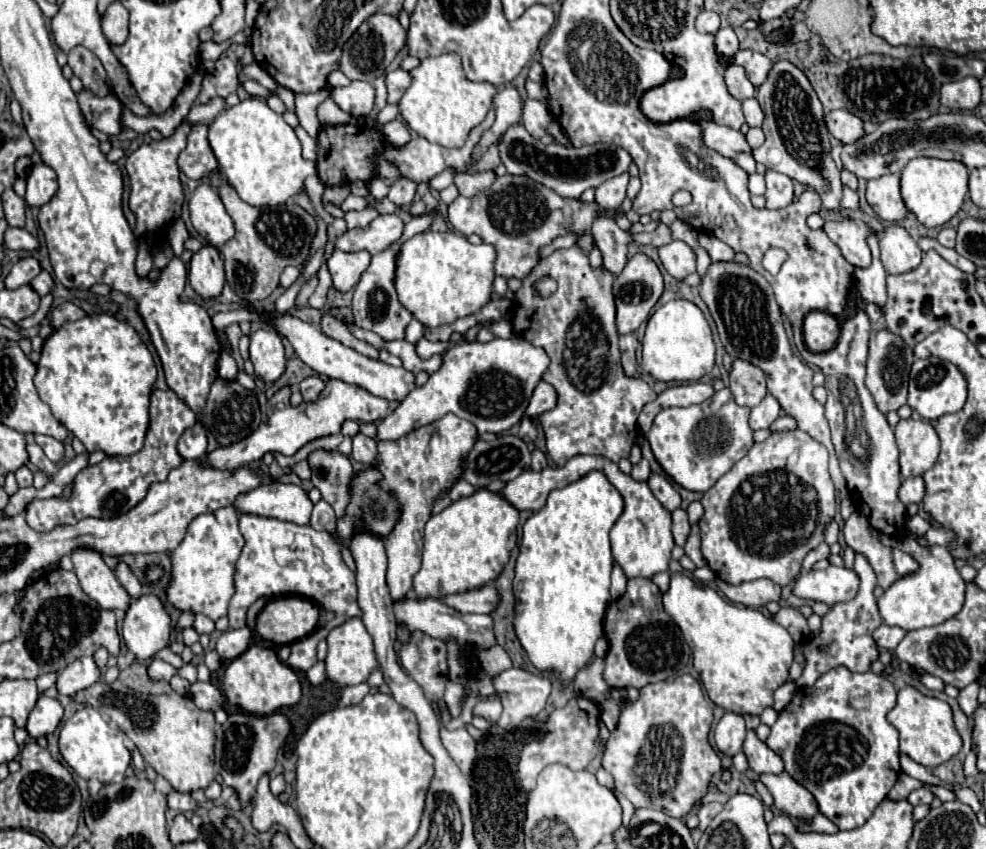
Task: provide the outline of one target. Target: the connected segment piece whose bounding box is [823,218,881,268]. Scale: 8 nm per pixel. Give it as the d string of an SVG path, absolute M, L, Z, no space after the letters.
M843 218L839 222L825 222L823 230L833 240L833 244L839 246L841 254L849 264L855 268L867 268L871 264L871 250L867 244L869 234L881 236L881 232L871 230L863 220L859 218Z

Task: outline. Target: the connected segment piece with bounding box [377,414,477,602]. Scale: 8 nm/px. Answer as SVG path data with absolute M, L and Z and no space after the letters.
M447 414L441 420L417 428L399 440L377 442L379 460L381 460L377 468L383 472L381 486L385 490L391 490L403 506L399 524L395 526L395 530L389 534L385 542L387 560L389 560L387 586L391 590L393 602L401 602L403 598L411 596L411 588L413 588L411 582L421 566L423 528L425 522L429 520L431 506L461 476L465 458L475 442L477 442L475 426L455 414Z

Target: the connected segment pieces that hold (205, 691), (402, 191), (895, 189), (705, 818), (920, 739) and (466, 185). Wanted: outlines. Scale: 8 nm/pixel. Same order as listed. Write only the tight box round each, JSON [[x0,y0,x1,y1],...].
[[189,682,223,710],[389,178,417,206],[867,174,907,222],[697,802,723,832],[887,686,961,768],[455,168,497,198]]

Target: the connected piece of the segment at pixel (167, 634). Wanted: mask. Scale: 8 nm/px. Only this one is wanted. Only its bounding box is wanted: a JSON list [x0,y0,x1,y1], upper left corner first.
[121,594,171,660]

